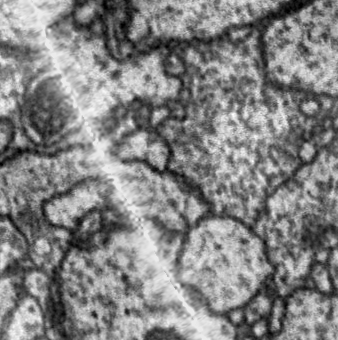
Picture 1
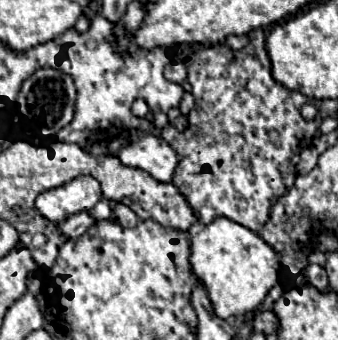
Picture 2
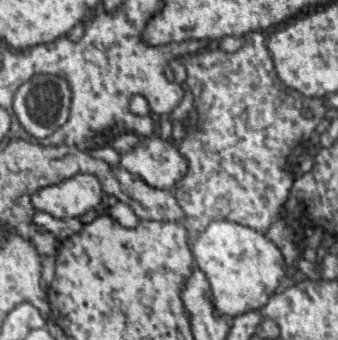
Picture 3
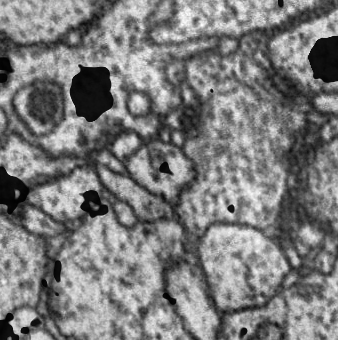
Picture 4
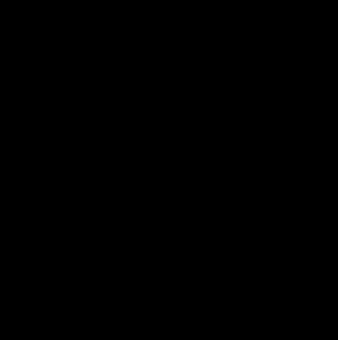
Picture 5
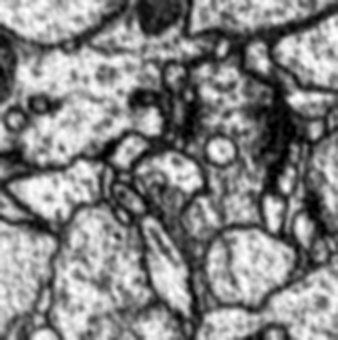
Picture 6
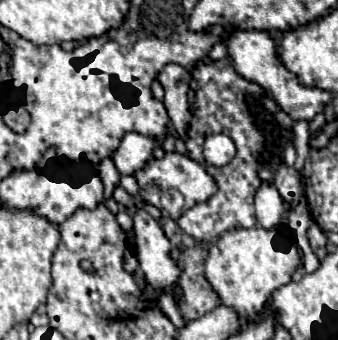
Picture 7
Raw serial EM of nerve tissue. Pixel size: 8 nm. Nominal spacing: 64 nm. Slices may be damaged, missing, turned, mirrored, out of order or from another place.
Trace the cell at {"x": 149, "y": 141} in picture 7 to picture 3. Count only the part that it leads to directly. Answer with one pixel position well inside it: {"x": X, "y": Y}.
{"x": 123, "y": 144}

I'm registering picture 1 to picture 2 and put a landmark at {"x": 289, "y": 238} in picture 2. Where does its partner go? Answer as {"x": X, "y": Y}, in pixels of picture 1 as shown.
{"x": 286, "y": 233}

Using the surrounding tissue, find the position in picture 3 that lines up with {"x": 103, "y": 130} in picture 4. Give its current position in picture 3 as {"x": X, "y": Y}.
{"x": 103, "y": 130}

